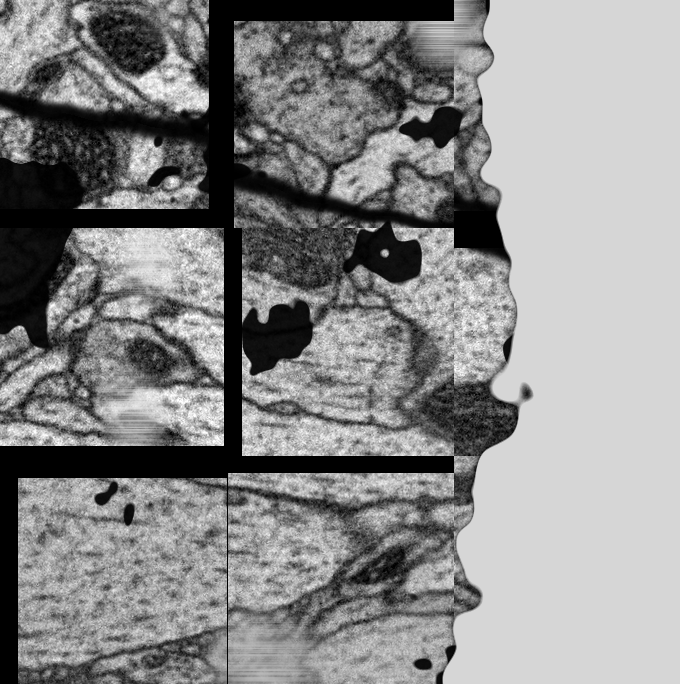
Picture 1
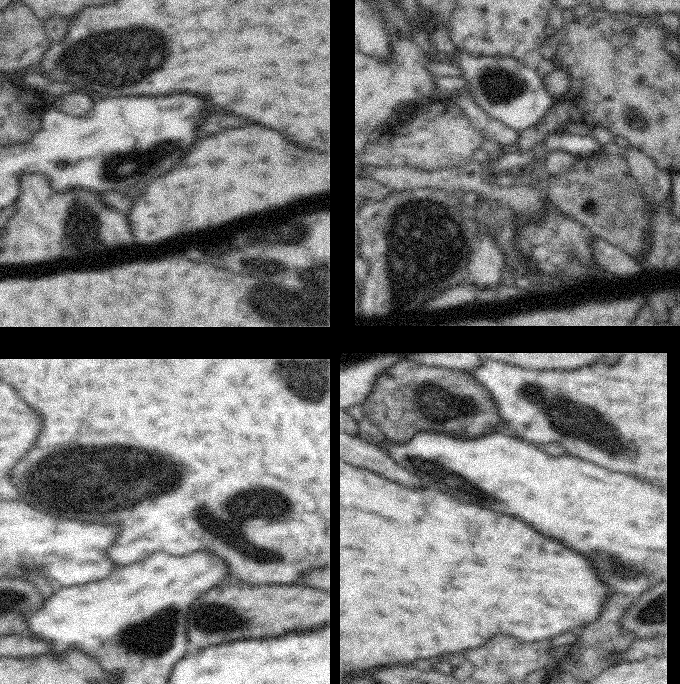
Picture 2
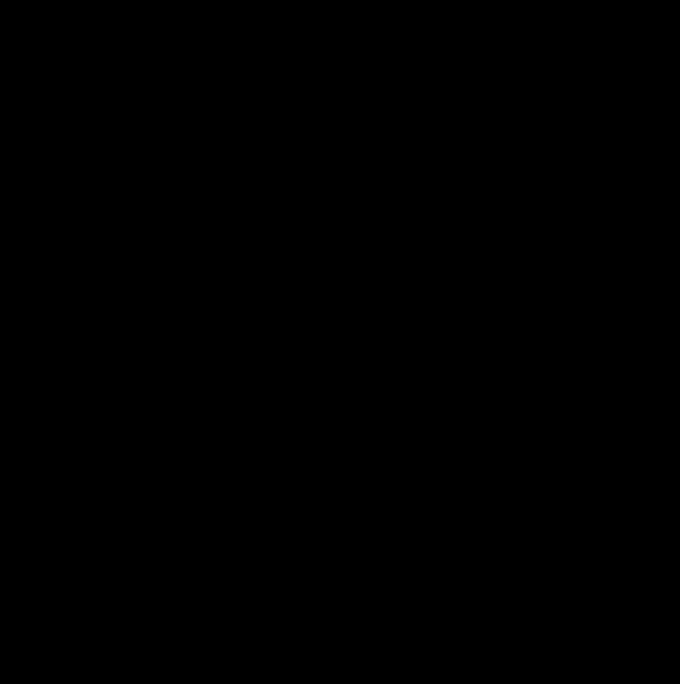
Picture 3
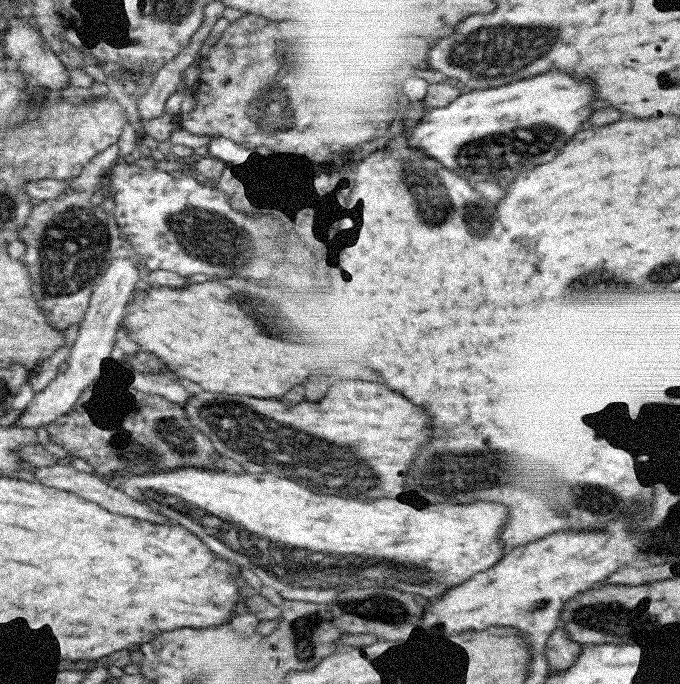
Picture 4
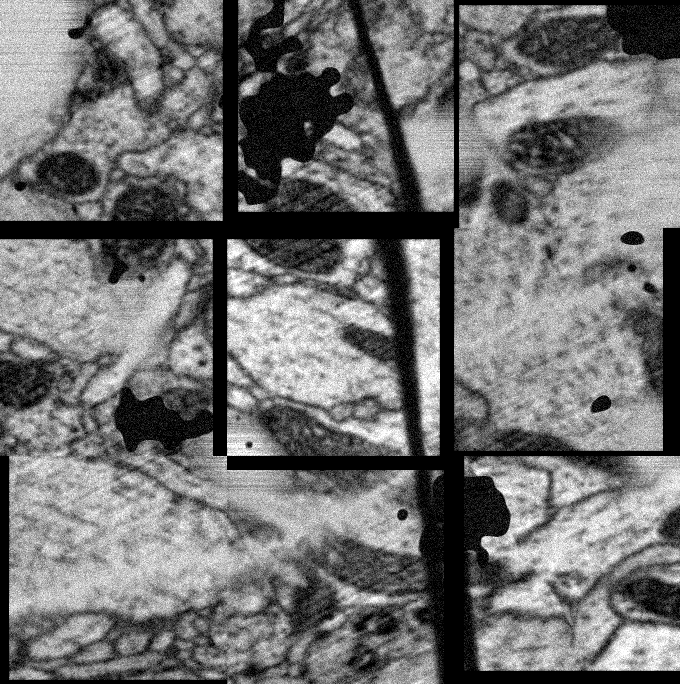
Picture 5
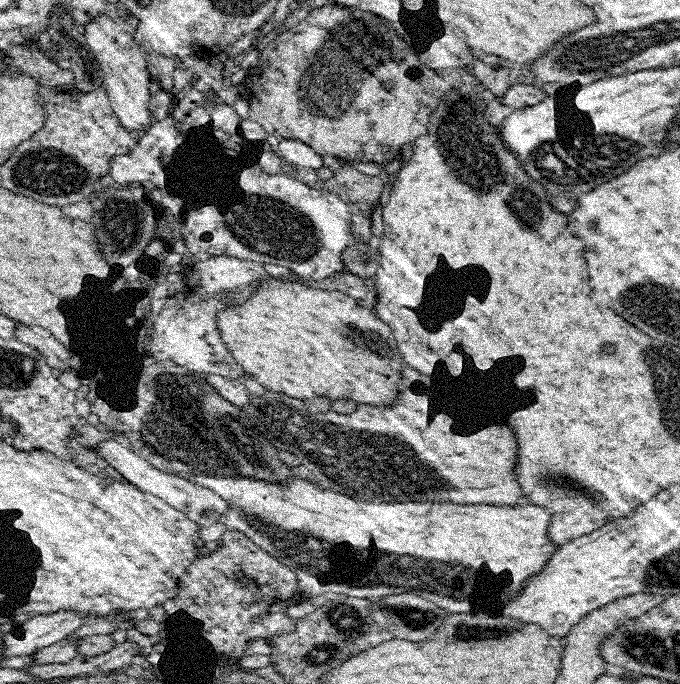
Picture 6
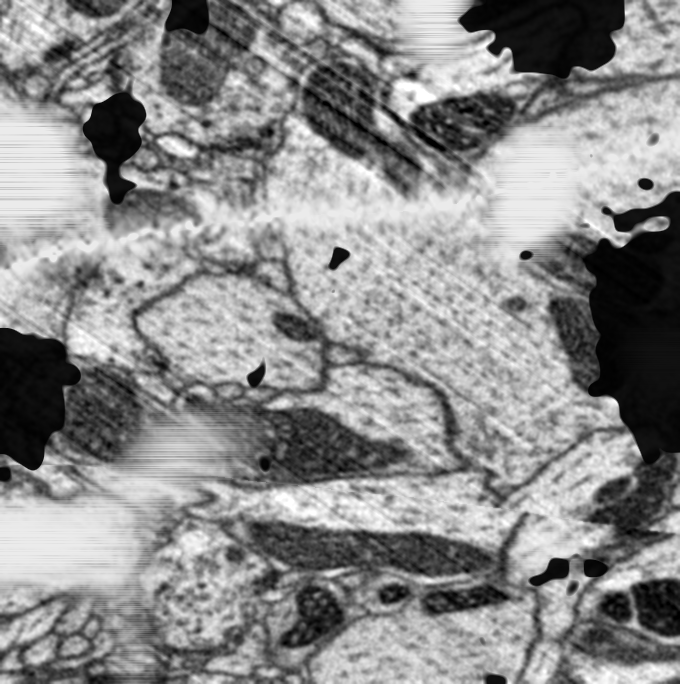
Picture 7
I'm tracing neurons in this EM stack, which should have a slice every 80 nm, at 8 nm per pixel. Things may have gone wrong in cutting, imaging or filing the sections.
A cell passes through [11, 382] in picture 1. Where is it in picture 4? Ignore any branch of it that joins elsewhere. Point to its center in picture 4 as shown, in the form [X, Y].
[91, 353]

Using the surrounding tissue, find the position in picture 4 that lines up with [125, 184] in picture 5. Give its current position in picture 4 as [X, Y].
[56, 214]

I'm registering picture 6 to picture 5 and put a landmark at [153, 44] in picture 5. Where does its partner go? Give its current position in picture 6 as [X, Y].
[133, 44]

